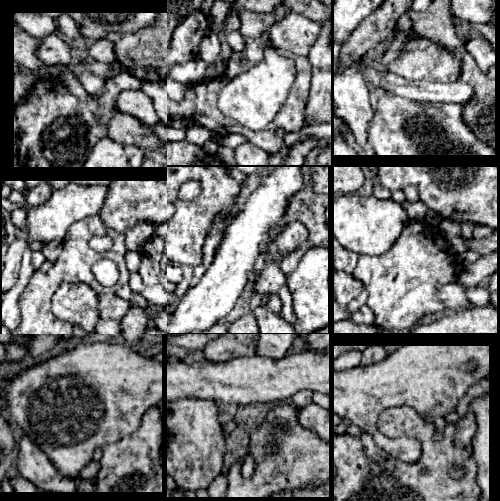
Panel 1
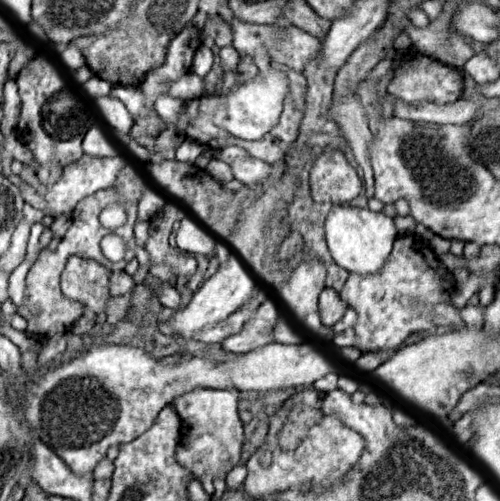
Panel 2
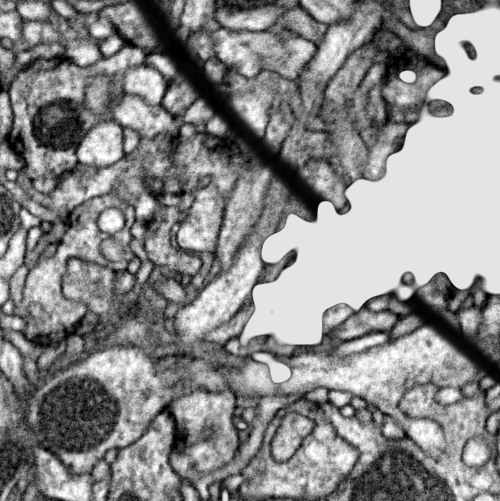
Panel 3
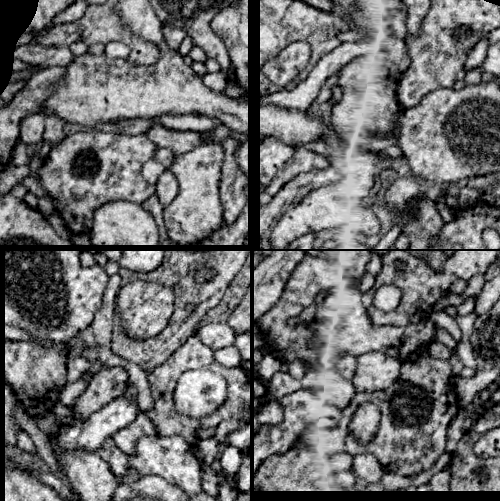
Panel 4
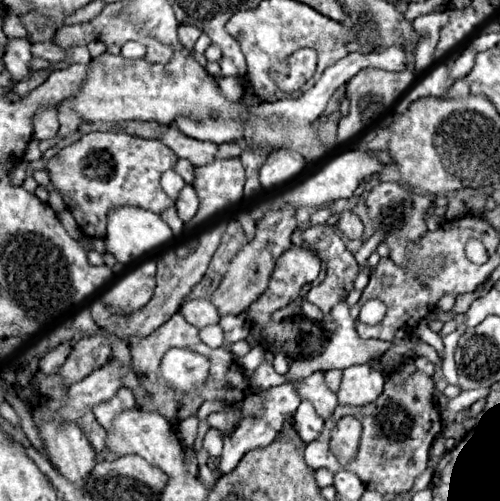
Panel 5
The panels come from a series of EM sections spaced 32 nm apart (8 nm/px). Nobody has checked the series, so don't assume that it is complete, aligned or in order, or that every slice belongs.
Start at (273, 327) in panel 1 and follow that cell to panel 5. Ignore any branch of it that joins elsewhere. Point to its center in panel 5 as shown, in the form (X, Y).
(281, 165)

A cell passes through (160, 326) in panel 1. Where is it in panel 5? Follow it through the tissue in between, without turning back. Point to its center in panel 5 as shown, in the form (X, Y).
(352, 225)

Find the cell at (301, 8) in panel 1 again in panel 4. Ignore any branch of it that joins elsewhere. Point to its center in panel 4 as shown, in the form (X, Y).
(117, 460)

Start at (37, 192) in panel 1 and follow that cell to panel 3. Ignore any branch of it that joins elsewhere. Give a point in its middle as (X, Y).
(45, 185)

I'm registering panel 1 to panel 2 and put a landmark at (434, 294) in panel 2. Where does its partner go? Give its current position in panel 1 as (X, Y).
(446, 277)

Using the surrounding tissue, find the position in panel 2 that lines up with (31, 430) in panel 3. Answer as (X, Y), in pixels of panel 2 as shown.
(33, 427)

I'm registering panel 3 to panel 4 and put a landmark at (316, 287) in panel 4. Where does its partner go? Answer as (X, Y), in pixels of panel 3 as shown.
(190, 222)

